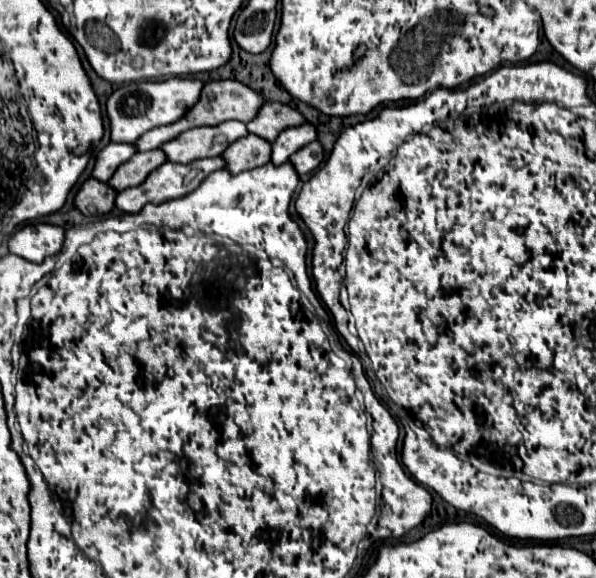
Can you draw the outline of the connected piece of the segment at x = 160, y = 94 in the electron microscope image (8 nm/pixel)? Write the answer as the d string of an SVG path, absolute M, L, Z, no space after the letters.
M168 78L158 82L130 82L114 90L106 102L106 114L110 120L110 140L112 142L136 142L144 132L172 124L180 120L192 104L198 102L204 82L190 78Z

